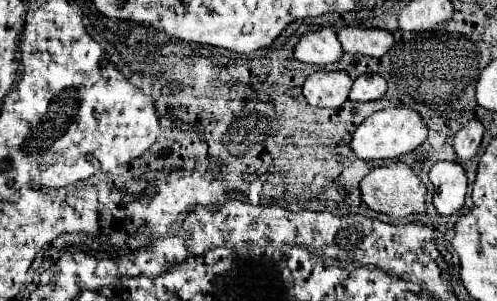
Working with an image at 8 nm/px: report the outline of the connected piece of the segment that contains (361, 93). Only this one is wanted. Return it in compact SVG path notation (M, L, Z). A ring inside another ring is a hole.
M363 74L353 82L349 100L353 102L371 102L383 98L387 92L387 82L379 74Z

